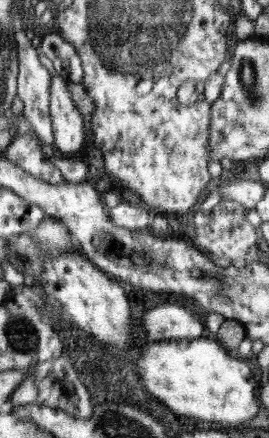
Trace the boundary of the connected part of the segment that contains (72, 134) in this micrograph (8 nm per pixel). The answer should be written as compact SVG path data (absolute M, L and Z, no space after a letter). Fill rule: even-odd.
M54 76L49 87L53 146L58 153L72 156L81 152L84 141L84 119L74 105L69 85L62 76Z

